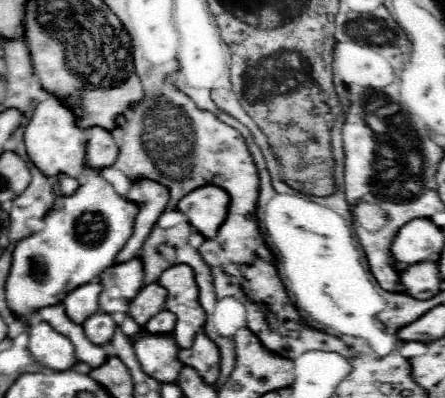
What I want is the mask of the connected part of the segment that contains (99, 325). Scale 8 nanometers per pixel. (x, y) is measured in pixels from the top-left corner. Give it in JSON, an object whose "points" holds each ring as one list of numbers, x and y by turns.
{"points":[[97,312,91,318,87,318,87,322,83,322,83,330,91,342,95,342,97,346,103,346,103,344,111,342,111,338,117,330,117,324,113,322,111,314]]}

